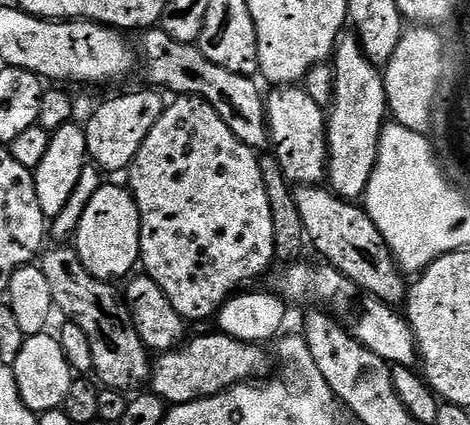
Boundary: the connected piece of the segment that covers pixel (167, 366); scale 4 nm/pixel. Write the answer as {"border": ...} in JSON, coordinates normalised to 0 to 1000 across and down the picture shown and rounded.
{"border":[[[472,784],[423,788],[368,826],[349,826],[328,847],[317,911],[355,953],[409,948],[421,939],[443,939],[472,920],[485,920],[506,901],[549,894],[549,882],[566,885],[568,835],[557,814],[515,807]]]}

